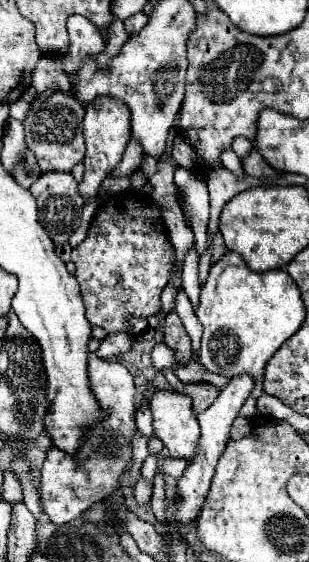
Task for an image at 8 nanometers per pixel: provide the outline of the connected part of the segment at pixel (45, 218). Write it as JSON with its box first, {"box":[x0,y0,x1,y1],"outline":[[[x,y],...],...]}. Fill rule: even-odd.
{"box":[30,173,84,243],"outline":[[[42,173],[36,183],[32,183],[30,193],[38,203],[38,221],[48,231],[54,243],[66,243],[70,235],[80,227],[84,201],[78,195],[78,183],[72,173]]]}

